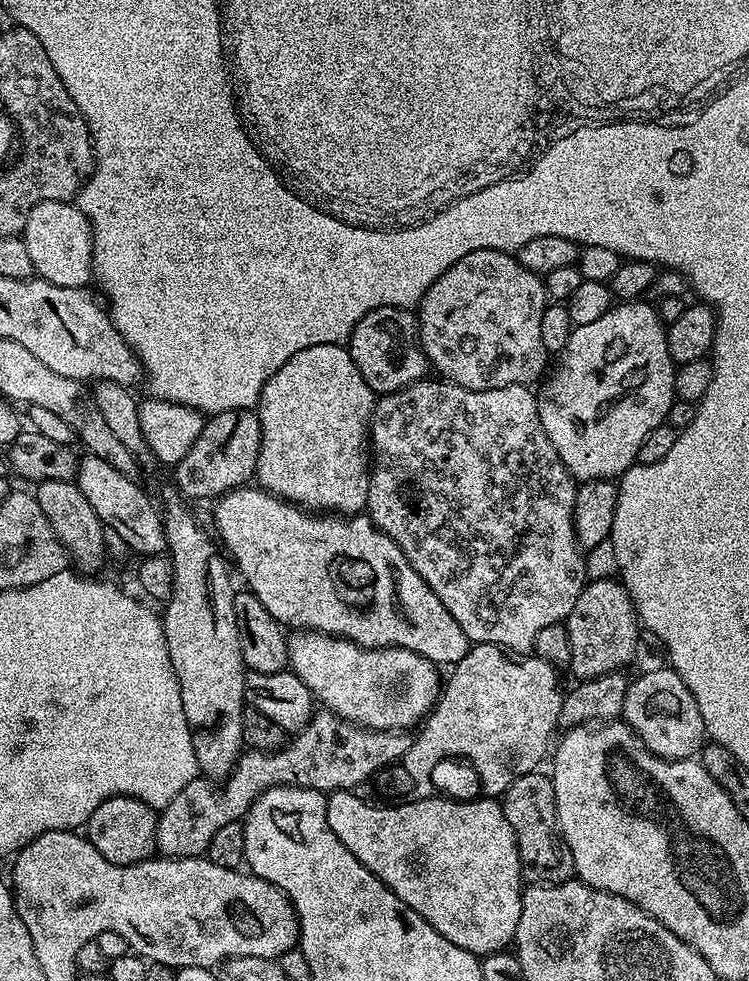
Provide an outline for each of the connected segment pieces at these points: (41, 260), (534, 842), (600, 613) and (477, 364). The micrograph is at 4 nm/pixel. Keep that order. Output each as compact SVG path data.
M38 202L26 218L22 239L30 254L33 273L54 286L87 289L92 275L92 227L75 203Z
M544 770L522 774L522 778L504 791L502 803L506 822L510 822L510 830L514 830L521 877L529 885L561 884L573 879L576 867L560 832L551 775Z
M619 579L592 580L584 585L574 610L566 621L570 634L570 662L567 667L576 675L577 681L593 680L611 672L627 669L627 664L640 648L641 625L636 615L636 605Z
M493 248L474 250L466 254L466 258L458 258L458 262L440 275L420 299L420 349L426 354L435 375L449 384L475 392L515 384L535 385L550 364L550 354L546 346L542 346L542 314L549 303L543 279L526 270L512 252L499 252Z

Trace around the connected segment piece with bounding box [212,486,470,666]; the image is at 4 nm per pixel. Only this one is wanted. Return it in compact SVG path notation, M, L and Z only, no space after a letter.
M245 486L235 488L233 492L226 492L215 501L214 507L216 509L213 510L212 516L216 519L216 532L220 535L221 541L219 540L219 543L222 545L223 551L227 553L230 560L230 555L232 555L233 561L231 560L231 563L234 568L234 563L236 563L237 570L244 575L244 580L248 583L245 584L247 591L257 596L258 601L262 602L279 625L288 628L290 626L292 630L324 632L328 636L338 636L342 640L353 640L355 644L361 644L364 648L405 648L406 650L414 650L414 654L422 654L422 658L426 658L431 664L437 666L443 666L443 664L455 666L459 660L466 658L470 641L468 635L462 630L462 626L458 626L458 622L454 622L454 618L448 616L446 606L442 606L442 602L438 602L438 594L434 594L434 590L430 590L430 586L426 586L426 582L422 582L418 570L414 570L414 566L410 566L406 554L402 554L399 546L366 514L357 514L347 518L337 518L332 514L317 514L315 511L301 508L298 504L289 504L280 496L265 492L259 486Z

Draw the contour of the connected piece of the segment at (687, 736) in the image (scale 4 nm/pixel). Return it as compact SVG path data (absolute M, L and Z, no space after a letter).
M671 666L652 668L633 679L626 690L622 713L623 723L629 724L634 734L658 758L663 760L690 760L699 757L706 744L706 733L698 702Z

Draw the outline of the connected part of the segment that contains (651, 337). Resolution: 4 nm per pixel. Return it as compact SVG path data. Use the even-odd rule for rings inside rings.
M643 299L617 303L609 312L602 314L602 318L589 322L586 326L573 327L570 342L566 342L564 349L555 357L554 367L547 373L543 383L539 385L536 405L538 406L538 418L542 422L542 430L546 430L546 438L550 438L554 450L558 450L558 458L562 458L566 470L577 482L586 480L615 481L617 478L623 477L636 463L638 446L642 446L646 434L650 434L650 430L654 430L654 426L667 421L672 401L676 399L674 378L678 366L670 358L670 350L666 346L666 326L660 321L660 315L657 314L655 307L651 303L649 305L644 303Z

